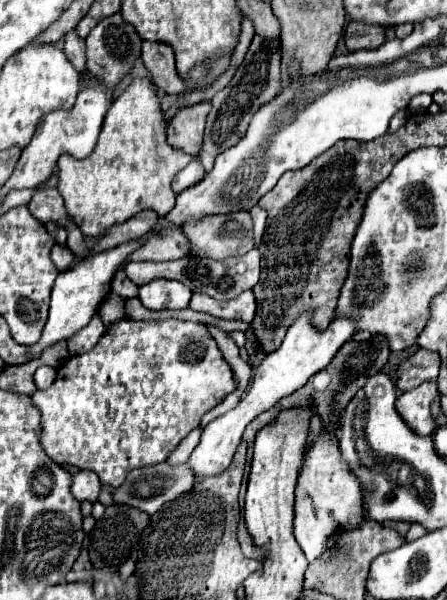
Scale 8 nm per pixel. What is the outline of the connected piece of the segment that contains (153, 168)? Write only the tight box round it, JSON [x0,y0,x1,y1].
[57,78,193,262]

